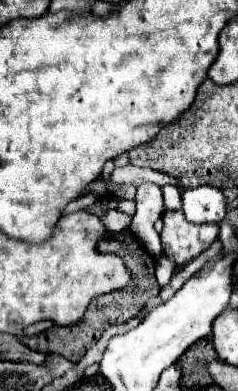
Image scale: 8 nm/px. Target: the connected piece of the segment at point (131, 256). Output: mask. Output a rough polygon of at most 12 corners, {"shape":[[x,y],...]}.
{"shape":[[131,231],[107,233],[127,287],[91,299],[83,319],[21,341],[79,361],[109,325],[133,319],[161,287],[155,259]]}

